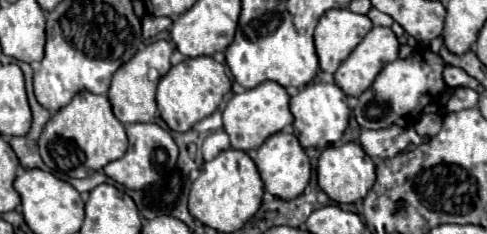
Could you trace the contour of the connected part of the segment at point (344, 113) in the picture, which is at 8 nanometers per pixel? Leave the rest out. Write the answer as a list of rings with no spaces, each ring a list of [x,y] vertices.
[[[334,83],[306,85],[300,89],[300,93],[296,97],[290,99],[290,111],[294,115],[294,135],[298,137],[298,141],[304,149],[308,149],[308,147],[324,149],[342,139],[342,135],[348,127],[348,119],[350,119],[350,109],[346,105],[346,99],[348,97]]]

